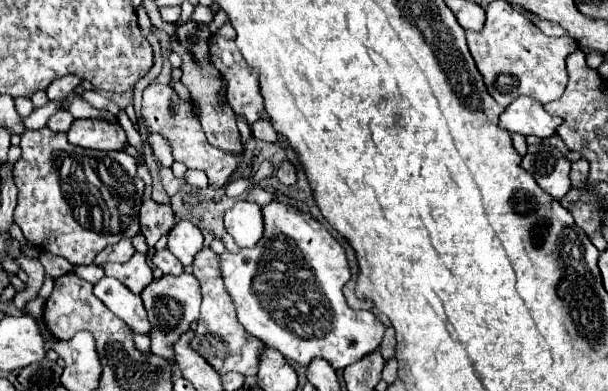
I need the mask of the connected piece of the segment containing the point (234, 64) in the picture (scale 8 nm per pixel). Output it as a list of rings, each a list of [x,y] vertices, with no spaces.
[[[225,23],[211,39],[211,59],[213,65],[221,71],[223,79],[227,81],[227,103],[231,105],[231,109],[237,115],[245,115],[249,125],[253,125],[259,119],[259,113],[263,109],[263,97],[259,93],[259,75],[257,71],[253,71],[251,67],[247,67],[245,59],[239,55],[237,47],[235,47],[235,31],[229,23]]]

